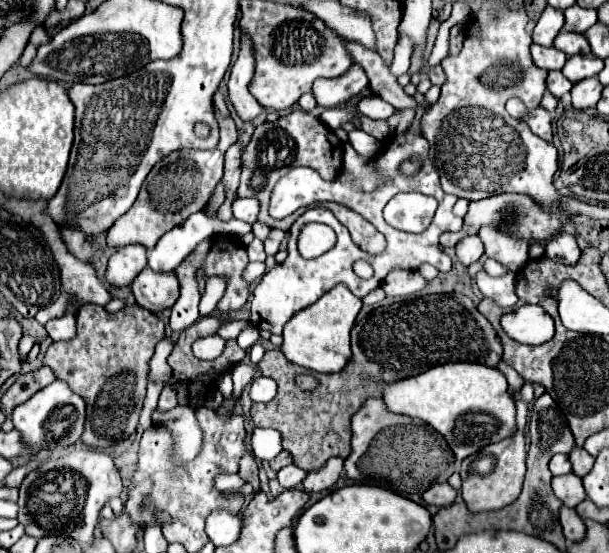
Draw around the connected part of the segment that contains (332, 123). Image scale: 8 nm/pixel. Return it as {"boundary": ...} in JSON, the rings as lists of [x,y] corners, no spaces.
{"boundary":[[[333,107],[333,109],[325,109],[321,113],[321,121],[325,125],[329,125],[331,129],[337,129],[341,123],[351,121],[355,117],[355,113],[357,113],[357,109],[351,111],[351,109],[345,109],[345,107]]]}

